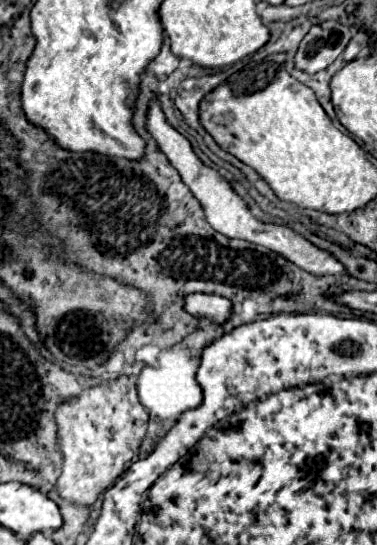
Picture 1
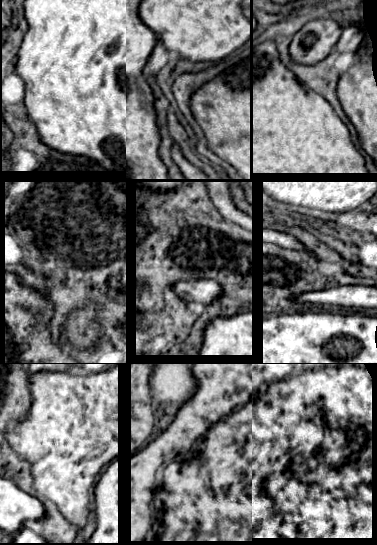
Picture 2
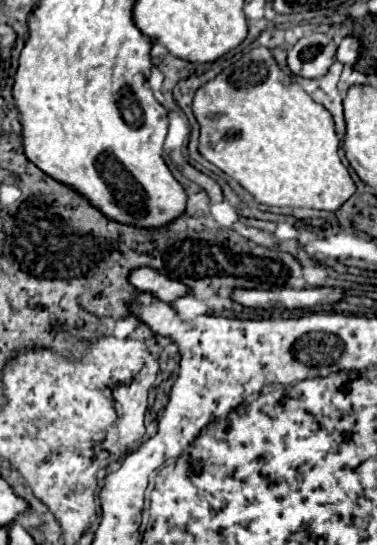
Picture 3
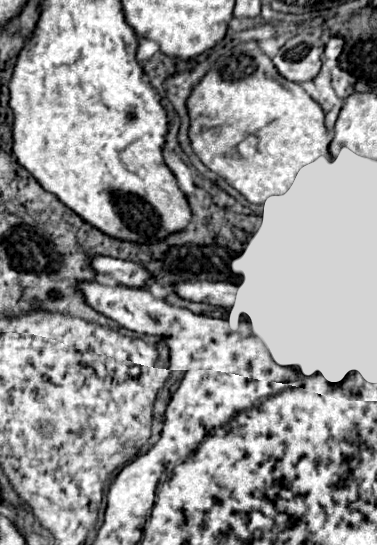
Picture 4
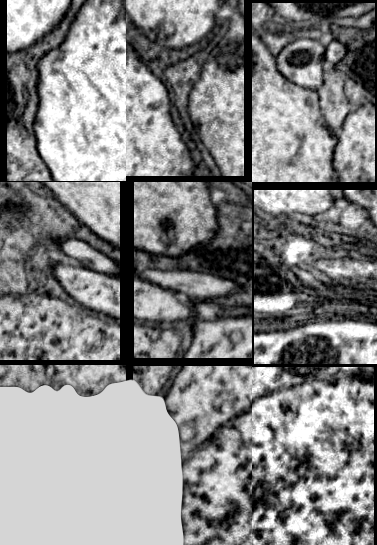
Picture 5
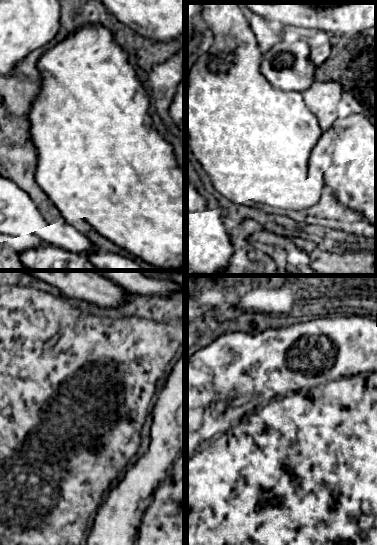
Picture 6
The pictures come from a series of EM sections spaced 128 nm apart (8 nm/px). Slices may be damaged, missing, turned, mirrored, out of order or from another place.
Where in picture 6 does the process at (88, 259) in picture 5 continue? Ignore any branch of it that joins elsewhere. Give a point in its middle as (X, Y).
(16, 215)

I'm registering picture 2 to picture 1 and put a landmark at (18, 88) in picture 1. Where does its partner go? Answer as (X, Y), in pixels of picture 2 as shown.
(20, 77)

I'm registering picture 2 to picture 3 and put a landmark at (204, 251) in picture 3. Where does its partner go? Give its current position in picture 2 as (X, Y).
(214, 243)

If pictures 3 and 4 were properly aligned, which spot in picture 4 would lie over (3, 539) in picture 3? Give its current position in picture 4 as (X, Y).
(12, 540)

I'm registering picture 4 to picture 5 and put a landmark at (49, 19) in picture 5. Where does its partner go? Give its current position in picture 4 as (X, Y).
(33, 20)

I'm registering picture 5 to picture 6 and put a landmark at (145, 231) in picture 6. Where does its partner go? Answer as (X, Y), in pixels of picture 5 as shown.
(152, 232)

